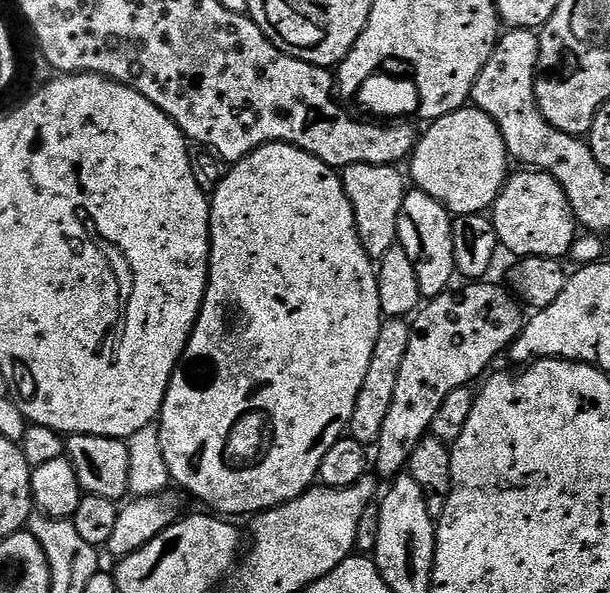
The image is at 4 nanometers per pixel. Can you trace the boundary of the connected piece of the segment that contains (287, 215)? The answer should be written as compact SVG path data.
M269 142L259 149L253 150L239 161L232 163L228 167L227 173L218 181L217 189L212 191L211 201L209 203L209 283L205 289L205 299L201 305L201 311L197 317L197 322L193 326L193 331L189 337L189 342L185 346L183 356L171 376L171 384L167 388L167 396L161 405L159 415L159 429L161 432L161 443L163 444L163 460L167 460L169 477L174 483L177 482L186 495L194 494L201 502L206 502L210 511L216 512L221 516L233 516L229 514L249 514L256 516L262 514L265 510L270 510L276 506L281 506L284 502L290 502L308 490L310 486L318 481L323 464L323 456L348 431L351 412L355 412L355 400L359 396L359 388L363 388L363 379L367 376L367 368L371 368L371 352L375 352L375 340L379 336L379 328L383 321L381 305L379 304L379 284L377 283L377 271L375 269L374 259L370 258L369 253L363 248L359 240L359 232L355 224L353 215L353 205L351 200L347 200L345 185L341 183L340 173L334 167L323 164L315 156L303 152L298 146L293 146L289 142Z

